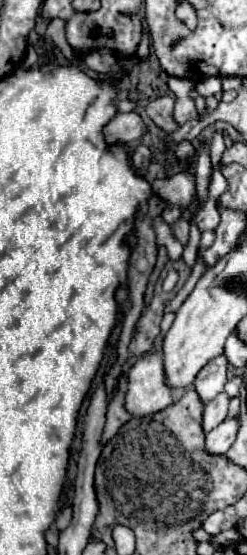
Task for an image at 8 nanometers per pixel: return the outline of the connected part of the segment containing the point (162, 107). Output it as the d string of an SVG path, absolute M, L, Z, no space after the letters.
M162 96L162 98L154 100L154 102L148 102L146 104L146 114L154 120L154 124L164 134L176 132L180 128L176 124L176 120L174 120L174 98L172 96Z

